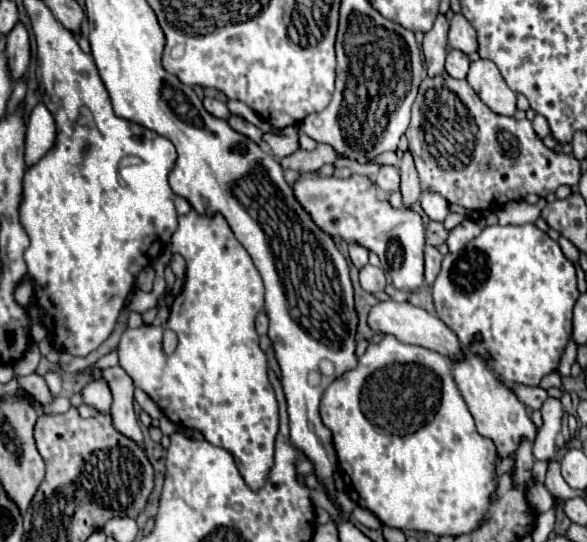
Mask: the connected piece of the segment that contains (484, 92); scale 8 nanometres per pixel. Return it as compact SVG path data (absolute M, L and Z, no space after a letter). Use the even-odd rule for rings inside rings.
M479 58L477 62L471 62L469 74L467 74L469 86L477 92L477 96L497 114L513 116L517 110L517 96L515 92L505 84L503 76L499 74L497 66L491 60Z

